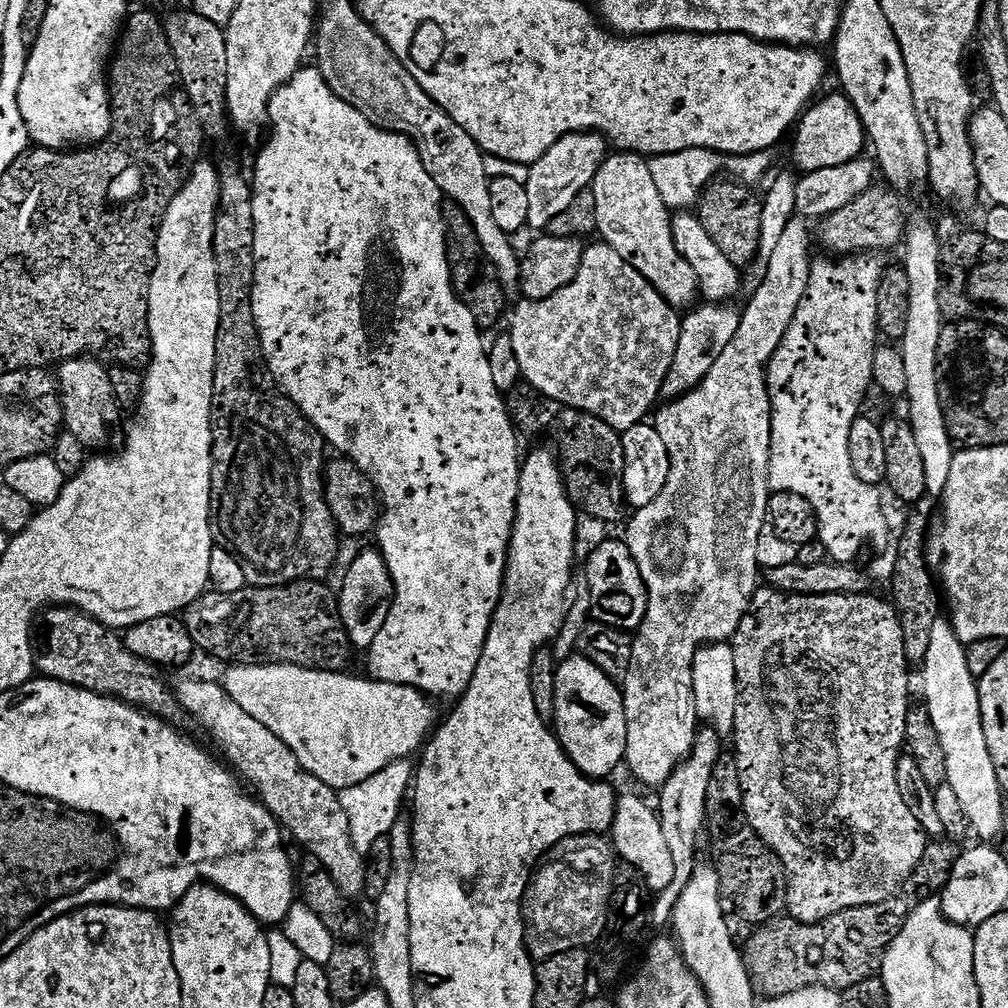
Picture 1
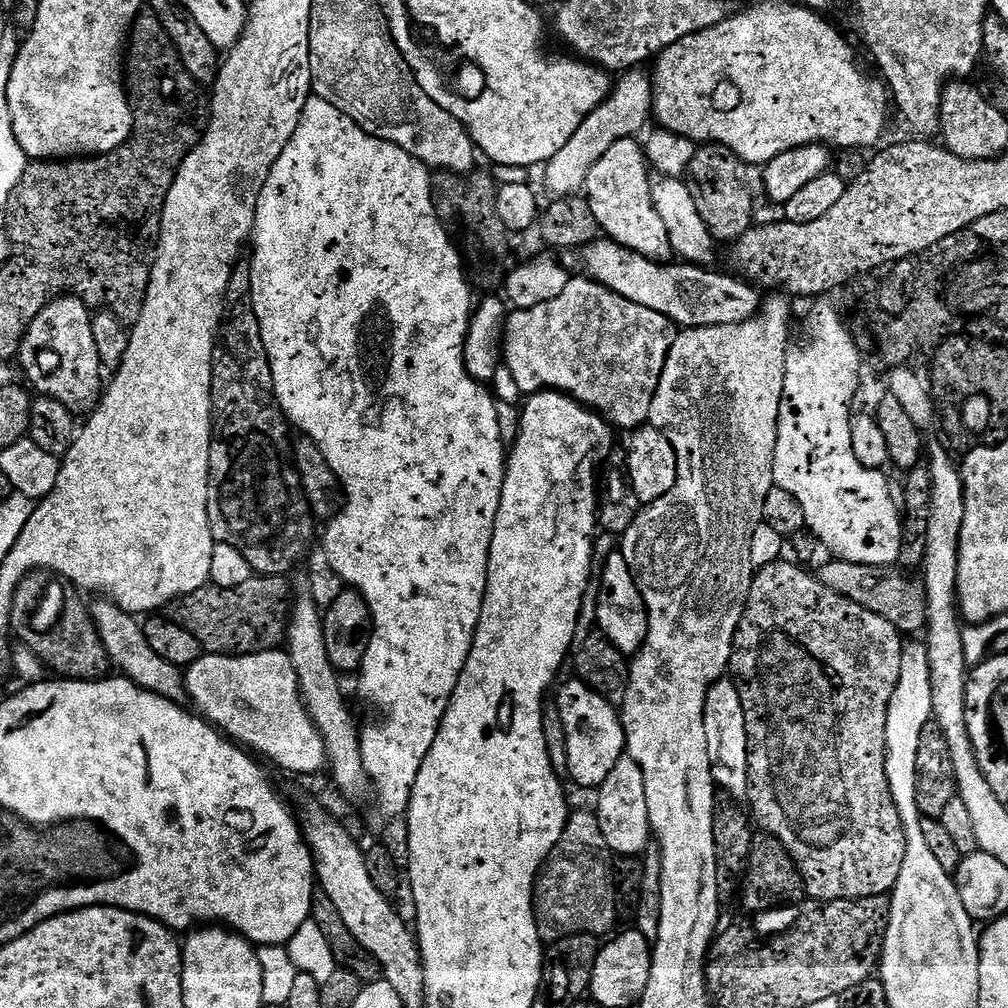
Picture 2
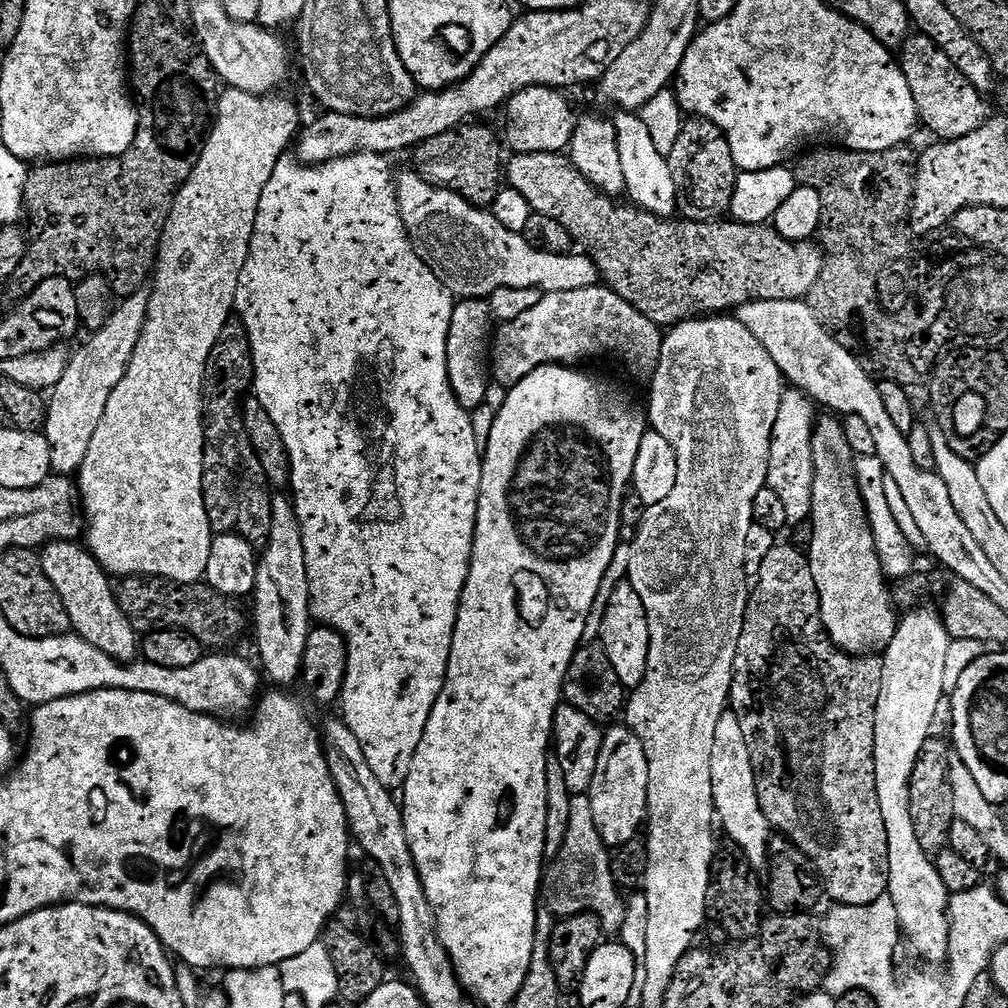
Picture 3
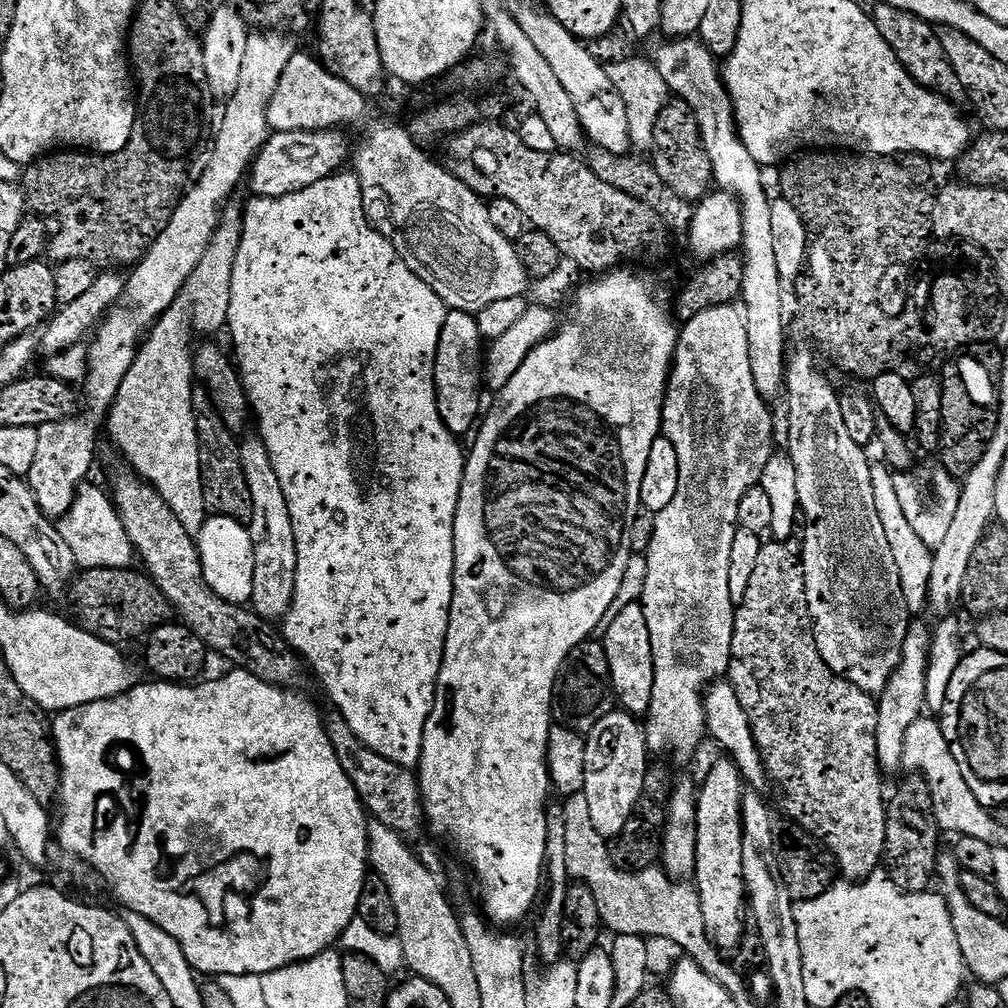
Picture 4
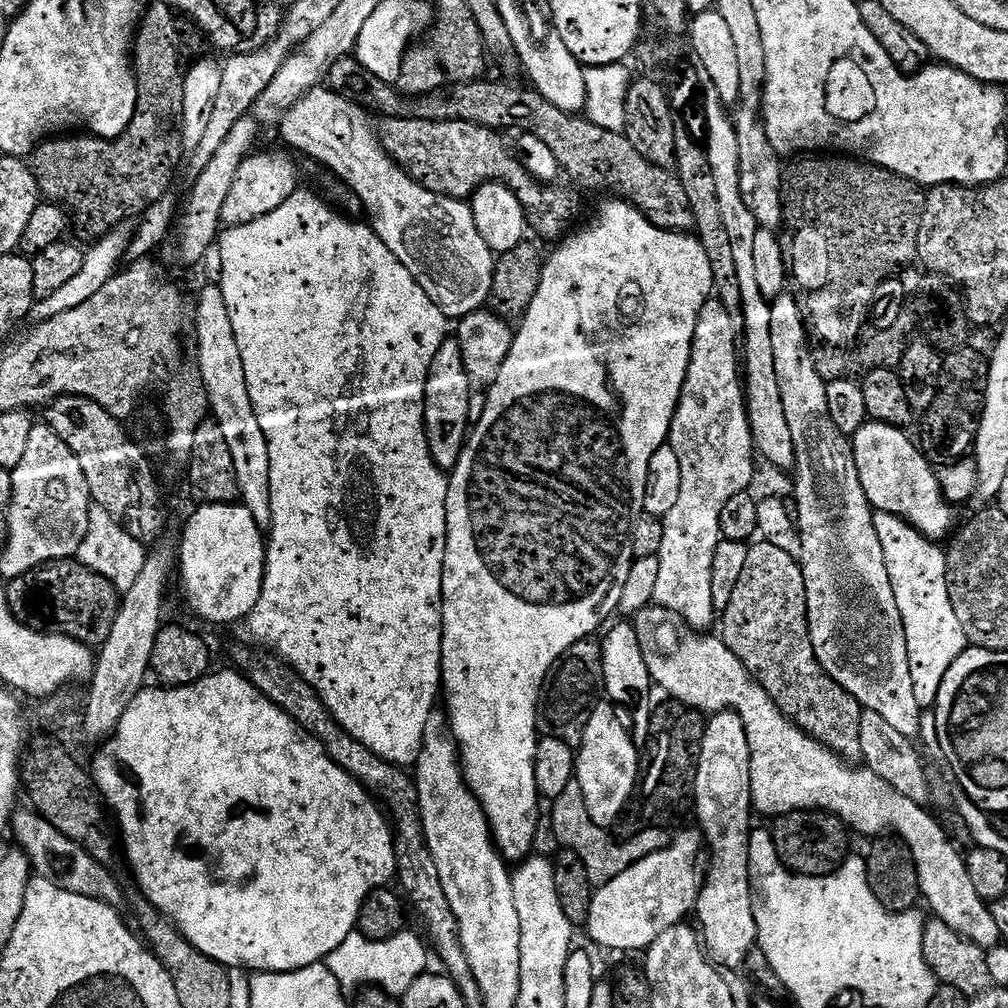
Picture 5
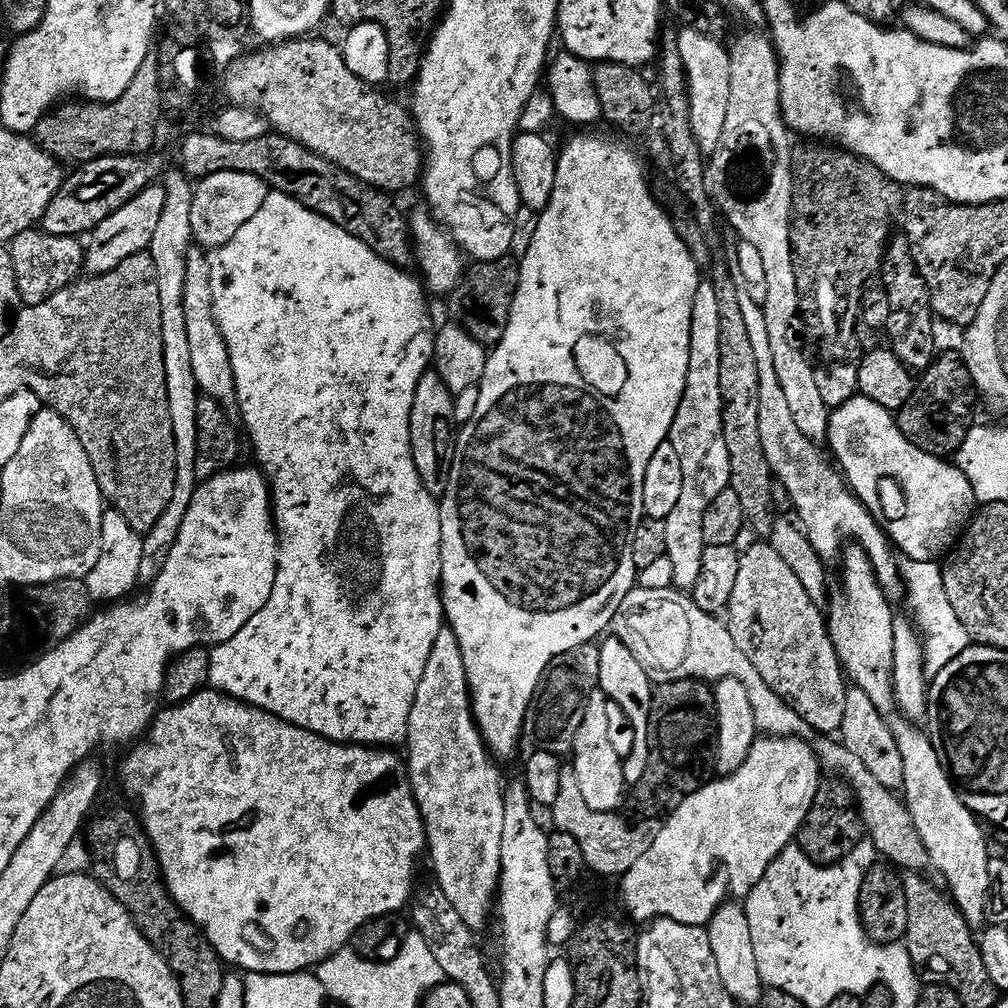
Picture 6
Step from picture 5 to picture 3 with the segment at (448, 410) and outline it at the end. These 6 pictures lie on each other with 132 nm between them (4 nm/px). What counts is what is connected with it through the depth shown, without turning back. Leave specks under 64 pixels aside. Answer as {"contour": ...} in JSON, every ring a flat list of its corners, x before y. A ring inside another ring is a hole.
{"contour":[[487,299,459,301,453,307,446,346,448,381,456,401,469,412,480,407,488,396,490,337,493,332,494,321]]}

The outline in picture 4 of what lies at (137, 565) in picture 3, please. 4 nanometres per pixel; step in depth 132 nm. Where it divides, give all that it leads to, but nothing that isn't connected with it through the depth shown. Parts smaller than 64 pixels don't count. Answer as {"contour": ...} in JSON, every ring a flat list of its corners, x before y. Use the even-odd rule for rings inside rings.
{"contour":[[233,206,225,207,221,217,220,217,220,224,216,227,216,233,214,234,212,241,208,246,206,246,206,252,202,254,202,262,198,262,198,266,194,266,194,272,190,274,190,278,186,278,186,282,182,286,182,290,176,297,174,298,174,302,170,306,170,310,166,310,162,315,160,316,160,319,156,321,155,324,152,325,150,331,147,333,146,339,141,343,140,350,137,352,136,357,134,358,134,366,130,366,130,374,126,374,126,378,122,382,122,386,118,390,118,394,116,395,115,402,112,403,112,411,108,413,106,417,106,429,108,428,108,432,110,435,112,435,112,440,114,443,116,443,116,448,118,451,121,452,122,455,124,455,124,460,129,469,135,475,139,476,140,479,145,480,147,484,150,485,151,488,156,488,158,494,162,497,162,499,166,502,166,506,170,506,170,510,174,510,174,514,178,516,178,522,182,522,182,526,186,528,188,533,190,534,196,534,199,533,199,530,201,526,204,525,205,519,206,519,206,509,204,507,204,491,202,490,202,474,200,473,200,447,198,446,198,434,196,433,196,417,197,413,193,412,192,410,192,394,194,391,194,375,193,375,193,355,194,355,194,343,192,344,192,339,195,338,196,332,198,335,202,336,200,338,208,338,212,335,211,332,216,332,219,330,219,328,223,329,225,325,227,325,228,322,228,315,230,314,230,278,232,277,232,274,234,272,234,258,238,256,238,246,240,245,240,235,242,234,242,230,244,229,244,218,241,212,241,209,238,207,232,208]]}

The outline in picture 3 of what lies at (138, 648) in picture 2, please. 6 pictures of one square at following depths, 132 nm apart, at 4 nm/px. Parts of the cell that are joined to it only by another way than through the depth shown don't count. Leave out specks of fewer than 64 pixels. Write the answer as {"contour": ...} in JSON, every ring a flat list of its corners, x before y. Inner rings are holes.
{"contour":[[53,539,43,545,38,559,46,578,50,578,54,590,58,590,62,606,66,606,71,631,110,658,121,662,135,661,138,656,137,629,120,609,113,581,87,547,71,540]]}

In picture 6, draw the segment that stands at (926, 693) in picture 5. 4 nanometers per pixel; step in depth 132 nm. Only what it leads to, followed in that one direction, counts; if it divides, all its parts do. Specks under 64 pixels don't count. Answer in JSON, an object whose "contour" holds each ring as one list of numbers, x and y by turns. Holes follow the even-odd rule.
{"contour":[[904,558,899,561,898,569,901,585,904,584,906,590,906,602,913,616,911,619,917,631,924,637,924,677,931,680,962,650,971,647,972,641,950,605,944,589,941,565,937,561]]}

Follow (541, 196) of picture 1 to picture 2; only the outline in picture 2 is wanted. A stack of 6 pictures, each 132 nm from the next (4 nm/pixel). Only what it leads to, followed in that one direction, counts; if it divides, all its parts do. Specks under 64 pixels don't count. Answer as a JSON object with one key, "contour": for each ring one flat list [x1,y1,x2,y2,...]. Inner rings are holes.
{"contour":[[628,70,611,85,608,96,584,119,582,126,574,130,574,138,554,154,547,164,543,165,544,184,556,198,575,196,585,187,587,175,606,150,616,142,632,137,639,137,644,123,650,120,652,111,652,89,645,73,640,70]]}

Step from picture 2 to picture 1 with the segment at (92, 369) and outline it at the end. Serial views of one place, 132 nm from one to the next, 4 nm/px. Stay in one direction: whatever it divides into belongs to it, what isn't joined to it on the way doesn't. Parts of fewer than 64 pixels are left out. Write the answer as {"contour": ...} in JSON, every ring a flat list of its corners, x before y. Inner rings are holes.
{"contour":[[77,358,59,365,60,398,64,401,64,428,82,442,86,450,100,450,116,432,122,407,111,385,111,374,99,359]]}

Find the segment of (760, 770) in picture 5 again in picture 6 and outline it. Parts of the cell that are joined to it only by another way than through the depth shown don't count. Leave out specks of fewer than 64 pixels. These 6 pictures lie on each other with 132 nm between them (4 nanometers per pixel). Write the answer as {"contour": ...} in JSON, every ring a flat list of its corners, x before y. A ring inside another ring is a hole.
{"contour":[[637,586,615,605,610,628,616,631,613,632,615,639,621,640,626,650,638,658,638,666,646,670,653,685,675,680,737,680,746,686,754,710,754,722,761,733,808,738,814,732,813,725,806,723,781,696,766,686,766,682,762,682,762,674,754,670,754,662,738,650,727,623,719,615,699,609,691,595,675,587,644,589],[832,740,815,741,816,759,825,773,835,774,843,780,852,790,856,798,856,806,860,810,860,820,864,823,864,831,867,839,872,839,872,844,893,865,904,870,924,870,928,868,930,861,928,851,918,834,918,830,912,821,912,815,908,812,908,806,899,795,896,796,879,780,873,769,868,768,856,754,850,754,843,743]]}

